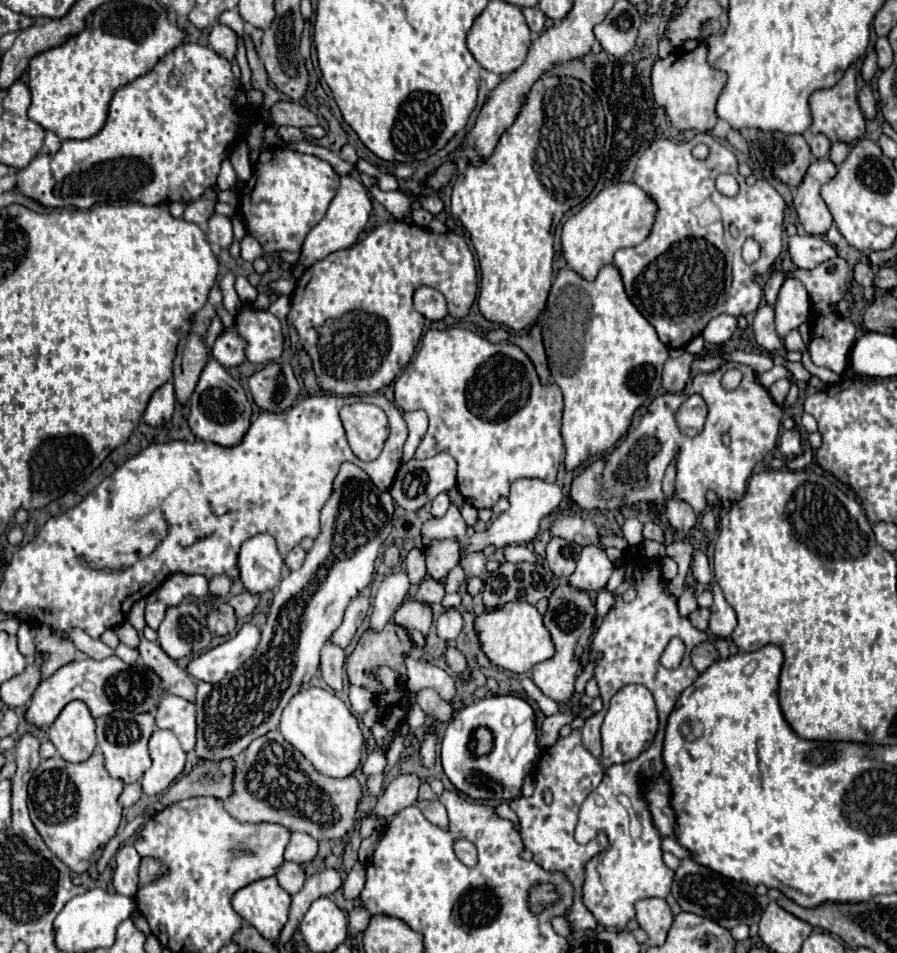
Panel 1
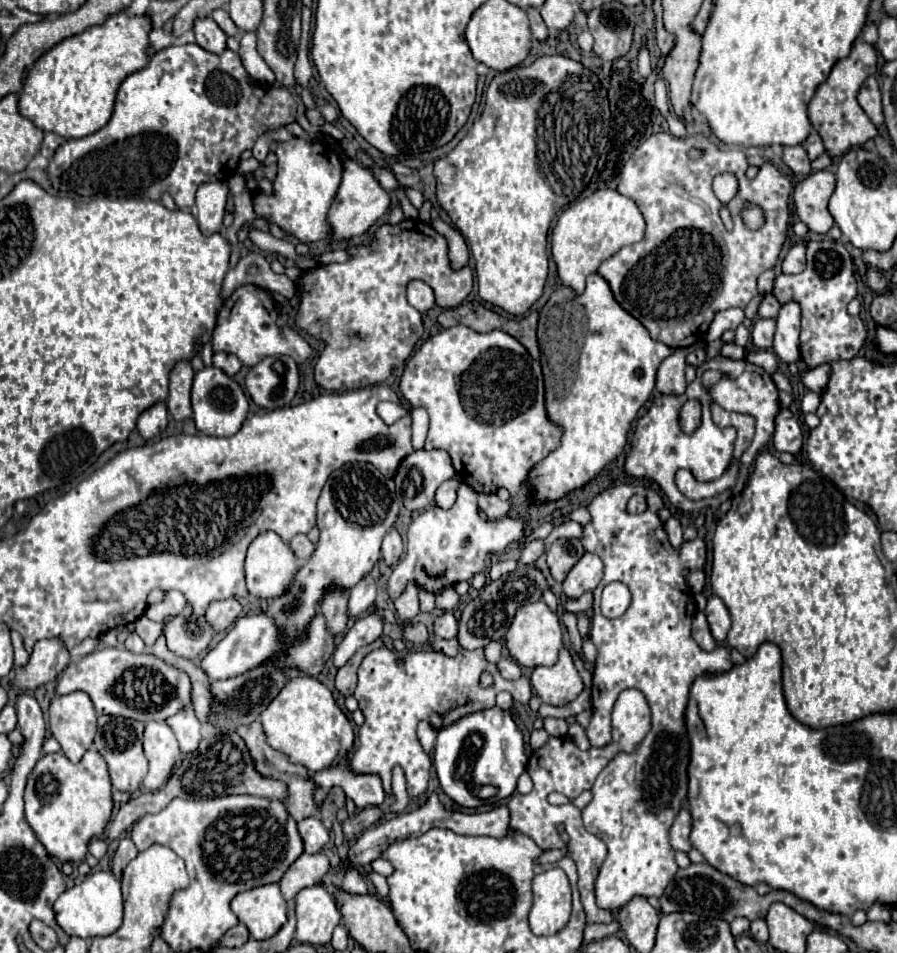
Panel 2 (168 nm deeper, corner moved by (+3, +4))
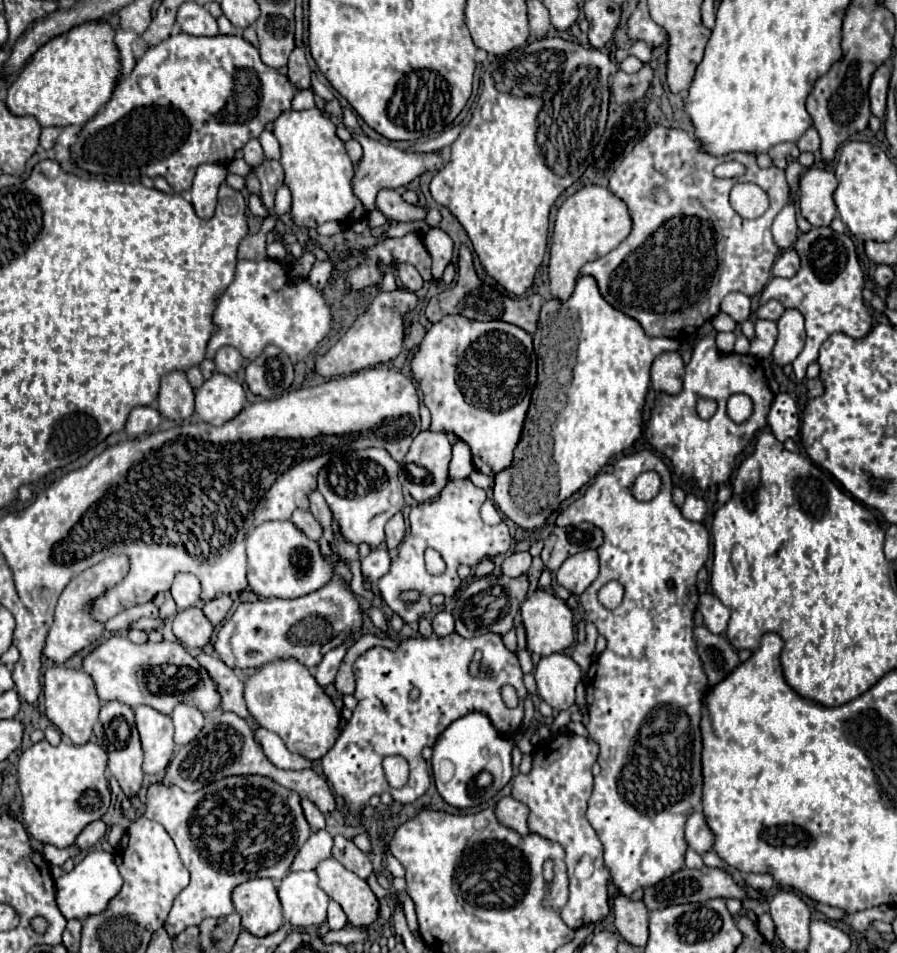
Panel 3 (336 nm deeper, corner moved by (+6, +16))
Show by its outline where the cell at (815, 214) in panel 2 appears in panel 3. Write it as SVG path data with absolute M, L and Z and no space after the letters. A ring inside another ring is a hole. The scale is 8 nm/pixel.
M811 166L801 174L799 180L799 208L811 226L829 226L837 214L833 202L833 190L837 178L831 170Z

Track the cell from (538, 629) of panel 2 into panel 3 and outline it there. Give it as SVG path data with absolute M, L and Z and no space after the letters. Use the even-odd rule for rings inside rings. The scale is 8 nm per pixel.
M535 590L521 604L521 622L527 632L527 648L537 656L551 656L555 652L563 652L575 640L575 618L573 610L555 594L545 590Z

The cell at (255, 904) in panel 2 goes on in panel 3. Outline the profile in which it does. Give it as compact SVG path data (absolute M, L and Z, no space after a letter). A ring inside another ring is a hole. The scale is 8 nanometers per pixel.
M253 878L233 890L235 910L243 918L243 928L255 936L267 936L283 924L283 910L275 882Z

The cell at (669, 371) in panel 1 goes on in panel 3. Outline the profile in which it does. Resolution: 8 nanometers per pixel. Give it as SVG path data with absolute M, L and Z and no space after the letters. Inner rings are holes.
M663 352L651 366L651 384L657 392L677 394L683 386L683 358L679 352Z

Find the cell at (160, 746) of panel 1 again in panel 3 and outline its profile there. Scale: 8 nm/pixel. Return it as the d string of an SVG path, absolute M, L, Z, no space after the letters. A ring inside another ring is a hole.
M137 706L135 720L145 754L143 772L145 774L165 772L175 748L171 716L165 716L151 706Z

